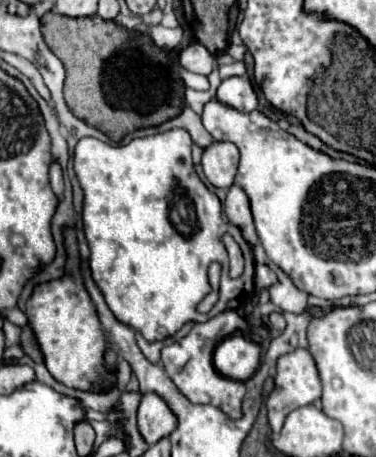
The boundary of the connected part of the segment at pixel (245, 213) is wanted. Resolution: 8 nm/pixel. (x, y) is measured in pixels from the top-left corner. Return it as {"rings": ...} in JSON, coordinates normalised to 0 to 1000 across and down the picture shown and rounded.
{"rings":[[[620,403],[604,420],[604,438],[598,438],[598,468],[609,477],[614,490],[625,490],[646,521],[657,525],[668,551],[678,543],[678,534],[689,530],[684,521],[684,508],[678,508],[678,495],[673,495],[673,473],[668,473],[668,455],[662,455],[662,433],[657,425],[630,407]]]}

